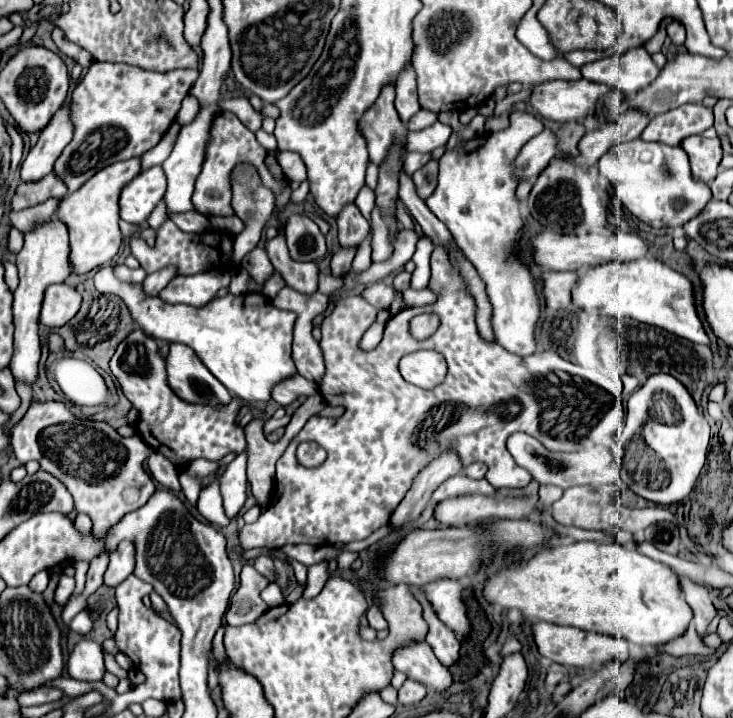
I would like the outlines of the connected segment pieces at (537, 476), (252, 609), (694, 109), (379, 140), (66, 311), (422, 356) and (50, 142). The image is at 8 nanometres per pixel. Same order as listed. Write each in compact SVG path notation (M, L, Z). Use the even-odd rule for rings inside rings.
M512 434L508 438L508 450L514 458L514 462L522 468L526 468L532 478L540 484L554 484L560 488L570 488L570 486L578 486L578 484L586 484L586 486L604 486L604 484L614 484L618 482L618 468L612 460L612 454L608 448L586 448L586 450L578 450L578 452L554 452L544 448L542 444L538 444L538 440L534 436L528 434Z
M246 564L240 572L240 586L230 598L224 620L230 626L242 626L258 620L268 610L268 604L260 598L260 590L264 590L268 584L270 580L266 576L262 576L254 566Z
M684 104L664 114L656 114L644 128L640 138L646 142L662 142L676 146L686 136L702 134L706 128L712 126L712 122L712 108L706 108L702 104Z
M386 86L378 102L360 120L362 134L368 140L370 160L378 168L382 166L382 160L386 160L386 152L390 152L394 136L398 136L398 140L402 140L402 148L406 148L406 126L398 118L394 100L396 100L394 86Z
M52 284L42 302L40 322L44 326L64 326L78 312L82 296L68 284Z
M418 350L400 360L400 374L420 388L434 388L446 376L446 360L434 350Z
M66 102L52 116L50 124L42 128L36 146L30 148L26 160L20 166L20 176L24 182L36 182L42 176L46 176L50 168L54 168L58 156L62 154L62 148L70 144L74 132L74 124L70 122L70 112L72 112L72 104Z

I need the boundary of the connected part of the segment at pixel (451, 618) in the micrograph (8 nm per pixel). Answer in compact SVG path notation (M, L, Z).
M436 580L432 584L426 584L424 592L432 602L438 618L448 624L462 640L470 630L466 606L462 602L462 584L458 580Z

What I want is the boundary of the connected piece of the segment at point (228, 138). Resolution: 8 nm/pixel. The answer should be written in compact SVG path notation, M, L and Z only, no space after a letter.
M222 112L212 124L212 140L206 148L206 160L202 164L202 172L196 180L196 190L194 190L194 196L192 196L194 210L200 212L200 214L218 214L218 216L228 216L230 214L230 216L234 216L234 212L230 212L230 206L232 206L230 204L230 188L232 188L230 174L238 164L254 164L254 168L258 168L262 184L270 184L270 188L276 194L276 212L282 210L288 204L290 188L286 186L284 190L280 190L276 180L272 180L272 176L270 176L270 172L264 164L264 158L266 158L266 150L258 144L254 132L250 132L238 120L238 116L234 116L232 112Z

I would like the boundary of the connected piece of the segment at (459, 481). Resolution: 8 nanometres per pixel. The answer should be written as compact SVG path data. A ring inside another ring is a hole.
M458 474L458 476L452 476L450 480L442 482L440 488L432 494L432 502L440 502L444 498L450 498L450 496L462 496L462 494L482 494L482 492L474 492L474 486L476 486L476 480L470 480L466 478L464 474Z

